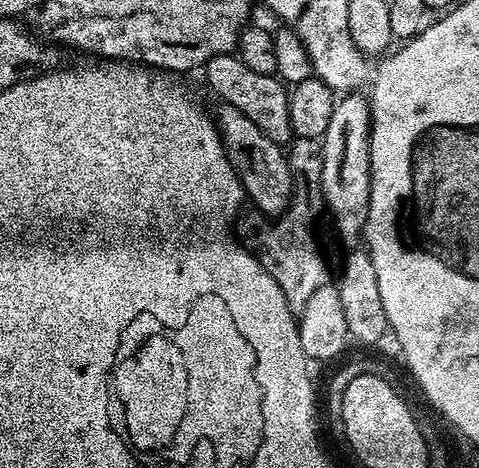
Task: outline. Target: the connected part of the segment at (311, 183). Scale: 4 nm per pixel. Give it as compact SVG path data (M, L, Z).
M316 138L292 139L287 155L295 175L295 194L291 206L284 214L274 217L273 222L266 230L257 230L253 234L252 253L267 268L269 275L276 280L279 288L283 288L287 304L295 312L300 312L311 300L311 292L315 288L330 285L329 266L325 263L325 254L317 243L317 234L313 231L313 222L304 218L297 210L309 214L313 210L313 201L320 199L321 195L321 144Z

